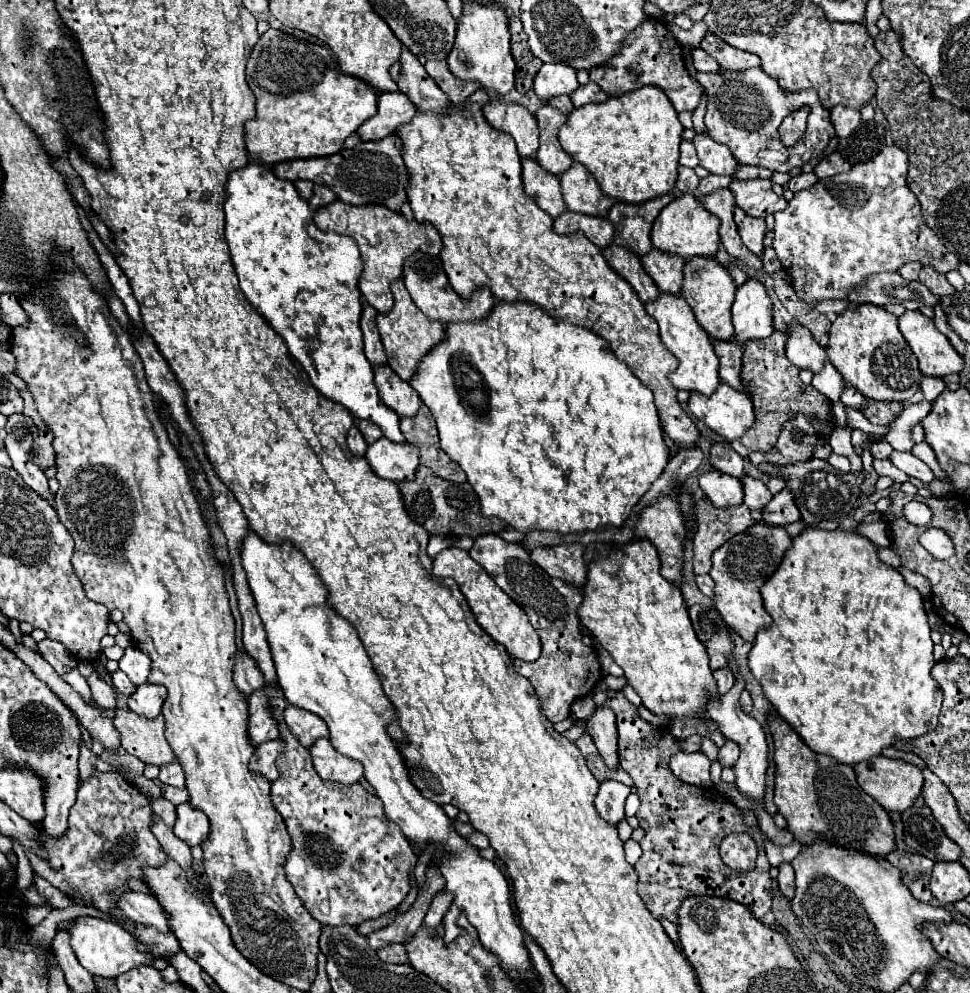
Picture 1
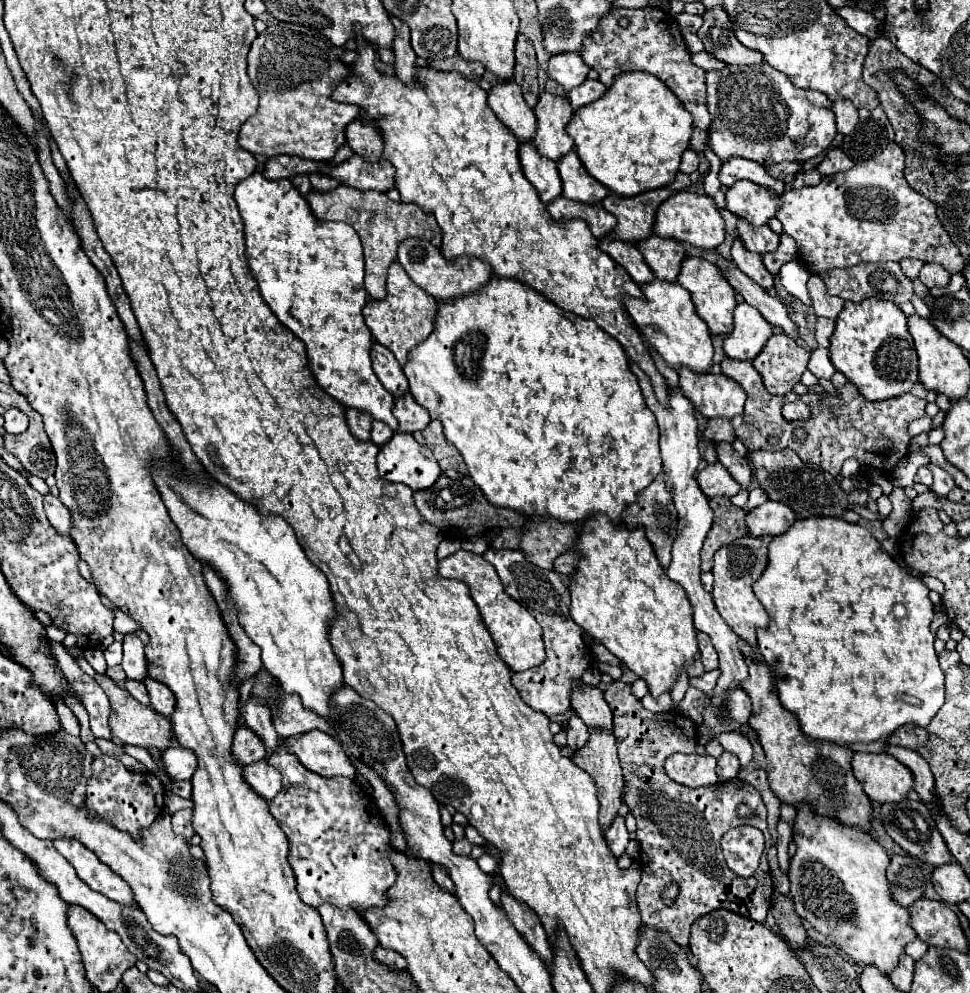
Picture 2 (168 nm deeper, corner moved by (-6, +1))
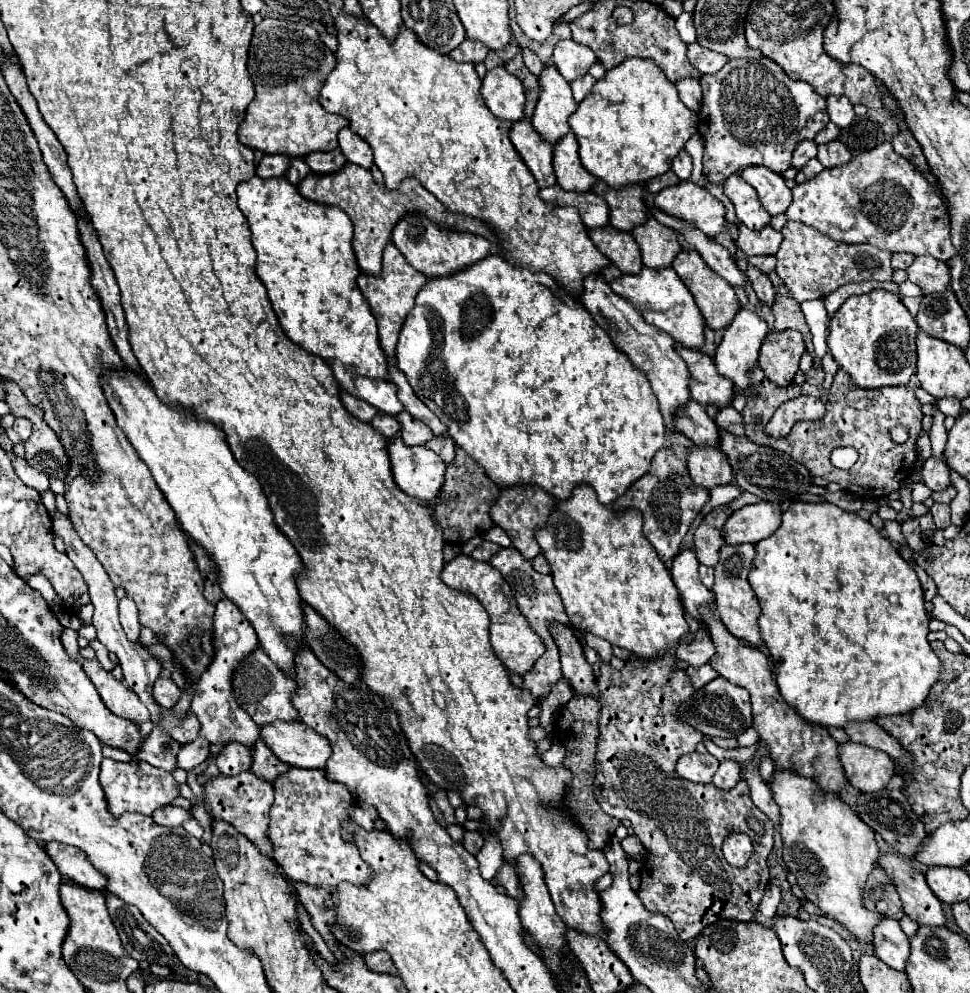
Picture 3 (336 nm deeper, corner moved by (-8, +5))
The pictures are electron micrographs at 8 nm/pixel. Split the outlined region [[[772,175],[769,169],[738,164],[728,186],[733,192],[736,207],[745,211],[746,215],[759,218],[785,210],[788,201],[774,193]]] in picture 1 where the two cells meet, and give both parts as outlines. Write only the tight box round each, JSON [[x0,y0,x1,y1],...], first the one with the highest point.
[[733,165,773,180],[728,178,787,218]]

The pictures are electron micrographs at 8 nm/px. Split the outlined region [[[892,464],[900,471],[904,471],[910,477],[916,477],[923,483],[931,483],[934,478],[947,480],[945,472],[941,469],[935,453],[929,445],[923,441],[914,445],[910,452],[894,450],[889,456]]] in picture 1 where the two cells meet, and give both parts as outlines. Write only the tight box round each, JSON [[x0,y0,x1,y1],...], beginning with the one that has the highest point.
[[911,441,947,480],[889,450,934,483]]

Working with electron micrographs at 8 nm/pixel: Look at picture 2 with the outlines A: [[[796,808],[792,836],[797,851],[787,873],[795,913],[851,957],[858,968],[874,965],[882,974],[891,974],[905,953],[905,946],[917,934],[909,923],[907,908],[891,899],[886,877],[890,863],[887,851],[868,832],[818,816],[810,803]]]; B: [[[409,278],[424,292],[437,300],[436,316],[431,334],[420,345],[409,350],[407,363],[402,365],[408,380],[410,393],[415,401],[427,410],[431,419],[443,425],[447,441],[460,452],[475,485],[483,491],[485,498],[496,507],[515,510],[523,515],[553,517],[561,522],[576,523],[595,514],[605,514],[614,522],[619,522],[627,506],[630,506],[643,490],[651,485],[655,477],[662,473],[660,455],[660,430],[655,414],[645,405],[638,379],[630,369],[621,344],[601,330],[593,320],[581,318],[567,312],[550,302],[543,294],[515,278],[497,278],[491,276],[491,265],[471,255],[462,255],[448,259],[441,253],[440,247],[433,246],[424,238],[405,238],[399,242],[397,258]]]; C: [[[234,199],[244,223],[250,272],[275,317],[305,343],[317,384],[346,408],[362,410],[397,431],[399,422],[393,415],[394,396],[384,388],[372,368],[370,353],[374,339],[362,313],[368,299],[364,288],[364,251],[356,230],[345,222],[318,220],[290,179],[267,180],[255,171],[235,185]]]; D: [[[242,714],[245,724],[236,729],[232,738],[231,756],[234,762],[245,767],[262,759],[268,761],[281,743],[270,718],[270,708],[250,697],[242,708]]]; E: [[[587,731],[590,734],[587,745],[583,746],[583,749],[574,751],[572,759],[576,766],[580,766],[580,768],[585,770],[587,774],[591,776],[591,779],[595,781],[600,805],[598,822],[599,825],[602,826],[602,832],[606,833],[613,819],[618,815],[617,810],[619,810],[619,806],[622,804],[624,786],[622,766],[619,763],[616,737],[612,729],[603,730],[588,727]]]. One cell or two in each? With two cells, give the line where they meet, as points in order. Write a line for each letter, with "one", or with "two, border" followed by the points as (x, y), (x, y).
A: one
B: two, border (491, 276), (479, 289), (464, 295), (442, 299), (438, 303)
C: one
D: two, border (244, 725), (252, 730), (262, 741), (262, 745), (265, 748), (264, 758)
E: one

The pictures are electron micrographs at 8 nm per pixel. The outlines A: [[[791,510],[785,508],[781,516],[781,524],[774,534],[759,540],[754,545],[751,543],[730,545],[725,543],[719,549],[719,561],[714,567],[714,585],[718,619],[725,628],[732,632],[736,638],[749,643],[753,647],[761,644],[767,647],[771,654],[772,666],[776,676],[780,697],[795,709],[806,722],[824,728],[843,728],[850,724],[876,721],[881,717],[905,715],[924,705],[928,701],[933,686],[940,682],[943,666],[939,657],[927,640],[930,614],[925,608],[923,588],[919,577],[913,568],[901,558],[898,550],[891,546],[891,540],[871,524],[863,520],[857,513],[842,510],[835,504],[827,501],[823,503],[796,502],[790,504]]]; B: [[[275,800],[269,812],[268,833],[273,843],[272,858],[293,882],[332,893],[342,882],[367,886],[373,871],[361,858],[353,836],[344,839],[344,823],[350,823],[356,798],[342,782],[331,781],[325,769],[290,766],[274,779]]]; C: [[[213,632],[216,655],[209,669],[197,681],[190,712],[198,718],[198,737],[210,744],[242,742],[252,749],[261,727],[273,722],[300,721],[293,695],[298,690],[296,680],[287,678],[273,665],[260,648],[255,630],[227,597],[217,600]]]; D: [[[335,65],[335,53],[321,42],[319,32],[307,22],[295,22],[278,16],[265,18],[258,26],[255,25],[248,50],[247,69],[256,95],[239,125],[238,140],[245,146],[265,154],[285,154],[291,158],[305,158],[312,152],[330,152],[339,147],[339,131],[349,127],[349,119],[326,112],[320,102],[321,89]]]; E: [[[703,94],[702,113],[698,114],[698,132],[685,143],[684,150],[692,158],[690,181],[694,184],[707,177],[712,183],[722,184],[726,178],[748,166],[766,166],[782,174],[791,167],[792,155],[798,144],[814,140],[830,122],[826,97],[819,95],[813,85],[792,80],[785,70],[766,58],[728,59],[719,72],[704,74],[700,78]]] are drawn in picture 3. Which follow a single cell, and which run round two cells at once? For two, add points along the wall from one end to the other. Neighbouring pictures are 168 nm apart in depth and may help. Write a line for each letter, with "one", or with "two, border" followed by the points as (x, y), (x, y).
A: two, border (754, 545), (756, 554), (748, 574), (748, 584), (760, 606), (757, 626), (762, 643)
B: one
C: two, border (259, 647), (249, 653), (234, 669), (232, 688), (236, 701), (260, 727)
D: one
E: two, border (698, 131), (704, 146), (701, 158), (701, 172), (704, 175)

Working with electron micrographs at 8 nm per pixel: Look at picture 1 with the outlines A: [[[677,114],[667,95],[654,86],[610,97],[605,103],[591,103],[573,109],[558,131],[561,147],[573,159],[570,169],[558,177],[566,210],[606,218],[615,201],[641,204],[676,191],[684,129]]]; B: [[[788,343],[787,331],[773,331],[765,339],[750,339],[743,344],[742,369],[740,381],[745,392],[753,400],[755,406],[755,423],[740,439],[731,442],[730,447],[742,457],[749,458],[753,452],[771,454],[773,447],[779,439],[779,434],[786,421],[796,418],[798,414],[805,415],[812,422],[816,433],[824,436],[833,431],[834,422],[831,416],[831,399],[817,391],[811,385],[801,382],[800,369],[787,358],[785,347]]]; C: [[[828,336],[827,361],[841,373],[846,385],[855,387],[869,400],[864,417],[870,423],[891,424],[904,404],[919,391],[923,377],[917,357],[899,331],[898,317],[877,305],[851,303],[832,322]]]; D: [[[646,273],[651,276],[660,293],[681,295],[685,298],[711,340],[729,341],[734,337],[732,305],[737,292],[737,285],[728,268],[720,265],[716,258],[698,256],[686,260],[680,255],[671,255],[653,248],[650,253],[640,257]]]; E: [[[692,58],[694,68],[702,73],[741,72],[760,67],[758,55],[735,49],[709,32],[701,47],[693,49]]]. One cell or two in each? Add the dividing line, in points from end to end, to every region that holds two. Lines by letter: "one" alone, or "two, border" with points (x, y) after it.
A: two, border (573, 162), (579, 162), (596, 180), (598, 187), (615, 200)
B: one
C: two, border (869, 401), (871, 399), (896, 401), (903, 404)
D: two, border (686, 260), (683, 268), (680, 294)
E: two, border (700, 48), (704, 49), (723, 70)

